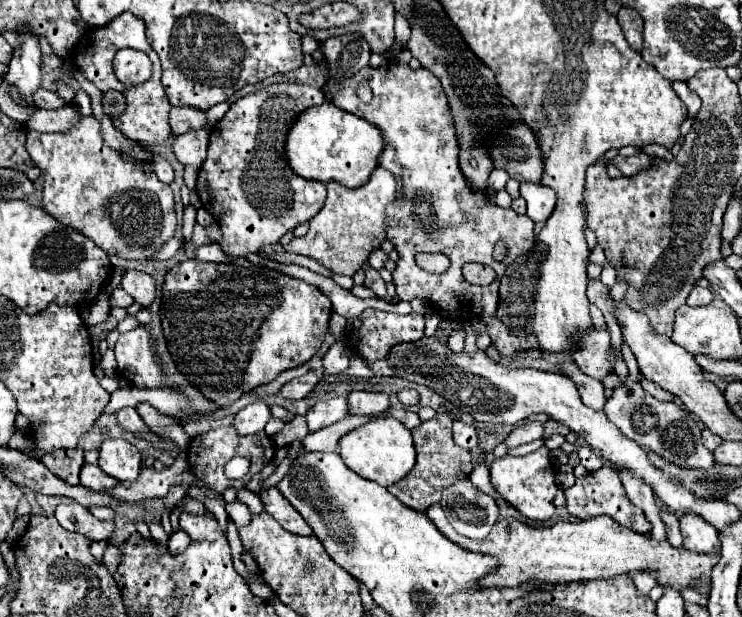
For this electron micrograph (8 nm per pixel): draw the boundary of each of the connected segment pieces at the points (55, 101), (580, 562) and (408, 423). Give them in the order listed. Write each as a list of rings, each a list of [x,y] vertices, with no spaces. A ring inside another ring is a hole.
[[[38,88],[34,94],[34,106],[36,108],[48,108],[48,110],[56,110],[56,108],[62,108],[66,106],[66,102],[62,98],[58,98],[56,92],[50,92],[50,90],[44,90],[44,88]]]
[[[432,504],[426,510],[426,516],[446,534],[452,542],[462,548],[490,554],[500,560],[498,572],[488,574],[480,582],[480,586],[520,586],[528,580],[540,582],[572,582],[572,580],[594,580],[594,578],[612,578],[620,574],[628,574],[632,570],[656,572],[660,586],[674,588],[676,592],[684,588],[692,588],[692,580],[710,578],[710,570],[718,564],[720,552],[698,554],[690,550],[678,550],[668,540],[654,540],[646,534],[638,534],[630,528],[620,526],[610,516],[594,516],[582,522],[556,522],[548,528],[530,528],[514,518],[498,520],[492,532],[484,540],[470,540],[460,536],[444,516],[440,504]]]
[[[388,408],[384,414],[388,414],[388,416],[394,416],[396,420],[400,420],[408,430],[410,428],[416,428],[422,420],[418,418],[418,414],[414,412],[414,410],[408,410],[408,408],[402,408],[402,410],[394,410],[394,408]]]

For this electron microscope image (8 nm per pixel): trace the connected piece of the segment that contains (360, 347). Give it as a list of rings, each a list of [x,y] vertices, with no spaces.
[[[368,308],[360,314],[360,328],[352,330],[346,338],[348,344],[352,342],[352,346],[358,350],[360,356],[364,356],[366,360],[382,360],[388,356],[388,352],[402,344],[402,342],[416,342],[424,336],[424,316],[420,314],[408,314],[408,316],[400,316],[394,312],[378,312],[374,308]]]

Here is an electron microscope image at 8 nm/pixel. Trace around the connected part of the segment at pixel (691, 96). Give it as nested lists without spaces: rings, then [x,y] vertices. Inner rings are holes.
[[[680,80],[672,82],[672,88],[674,88],[674,92],[684,100],[684,104],[688,106],[688,116],[696,116],[698,110],[700,110],[700,96],[698,96],[696,92],[692,92],[692,90],[686,86],[686,82],[680,82]]]

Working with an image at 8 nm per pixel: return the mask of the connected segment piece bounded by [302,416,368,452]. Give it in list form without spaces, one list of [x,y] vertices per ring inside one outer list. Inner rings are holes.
[[[346,416],[344,420],[338,420],[336,424],[330,424],[328,428],[322,428],[320,432],[312,432],[302,440],[302,452],[334,452],[338,446],[338,440],[368,422],[368,416]]]

